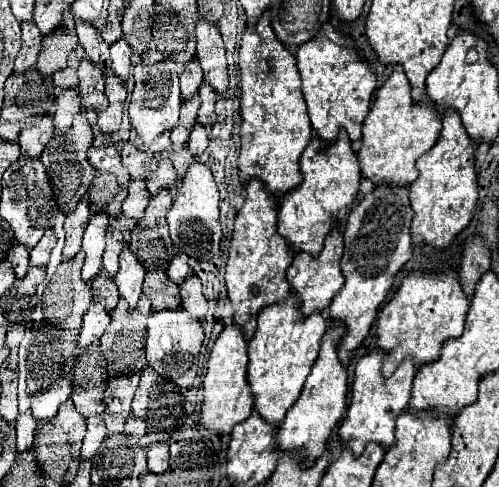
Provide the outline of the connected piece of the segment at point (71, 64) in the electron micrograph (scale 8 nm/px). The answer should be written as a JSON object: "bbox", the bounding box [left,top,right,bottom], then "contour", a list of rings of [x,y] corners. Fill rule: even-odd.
{"bbox":[52,53,78,88],"contour":[[[72,53],[68,57],[68,65],[52,75],[54,85],[61,88],[78,87],[76,69],[78,69],[78,57],[76,57],[76,53]]]}

